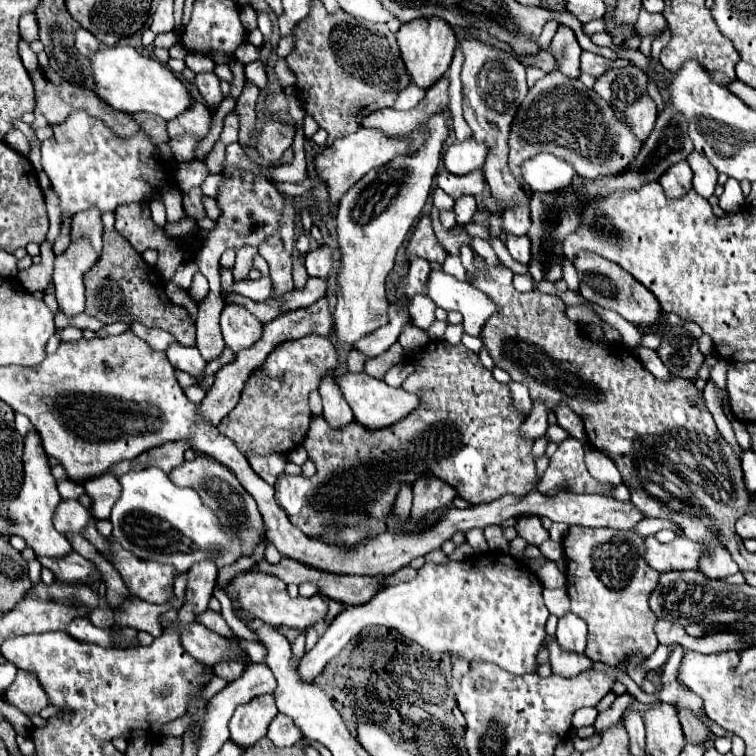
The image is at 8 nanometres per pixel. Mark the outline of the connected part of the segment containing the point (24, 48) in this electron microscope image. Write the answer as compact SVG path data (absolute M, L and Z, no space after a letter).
M23 38L19 40L19 54L21 54L21 60L23 60L25 68L31 72L37 66L37 56L35 56L35 52L29 48L29 44Z

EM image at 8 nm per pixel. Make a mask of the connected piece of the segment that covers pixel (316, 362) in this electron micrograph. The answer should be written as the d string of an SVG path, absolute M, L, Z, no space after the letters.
M311 334L301 340L279 344L269 354L261 370L255 370L249 376L239 404L219 424L221 434L235 440L235 444L239 446L239 450L243 450L243 454L247 454L249 450L253 450L255 454L291 452L303 442L309 428L311 390L317 390L323 376L333 372L335 366L337 366L337 350L329 338Z

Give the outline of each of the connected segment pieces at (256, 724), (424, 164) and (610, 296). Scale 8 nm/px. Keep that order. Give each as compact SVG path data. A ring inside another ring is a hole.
M263 694L243 706L237 706L229 722L231 740L245 748L253 746L267 734L267 726L271 724L271 718L275 718L277 712L279 710L275 706L273 694Z
M431 116L429 136L415 156L399 156L387 166L371 170L341 198L337 212L337 234L343 264L337 274L337 308L333 314L335 336L341 346L355 348L359 338L387 324L389 302L385 296L385 278L393 268L397 248L405 240L409 228L429 198L445 138L445 116Z
M579 252L573 264L579 272L583 298L587 298L607 310L615 310L617 314L621 314L625 320L629 320L635 326L649 328L653 324L659 324L659 320L663 316L659 300L639 280L631 278L631 274L627 274L621 266L615 266L615 262L599 258L597 254L591 254L591 252Z

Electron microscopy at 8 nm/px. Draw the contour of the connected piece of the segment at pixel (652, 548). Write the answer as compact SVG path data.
M655 536L645 538L645 562L657 572L697 570L703 548L685 536L677 536L669 544L661 544Z

